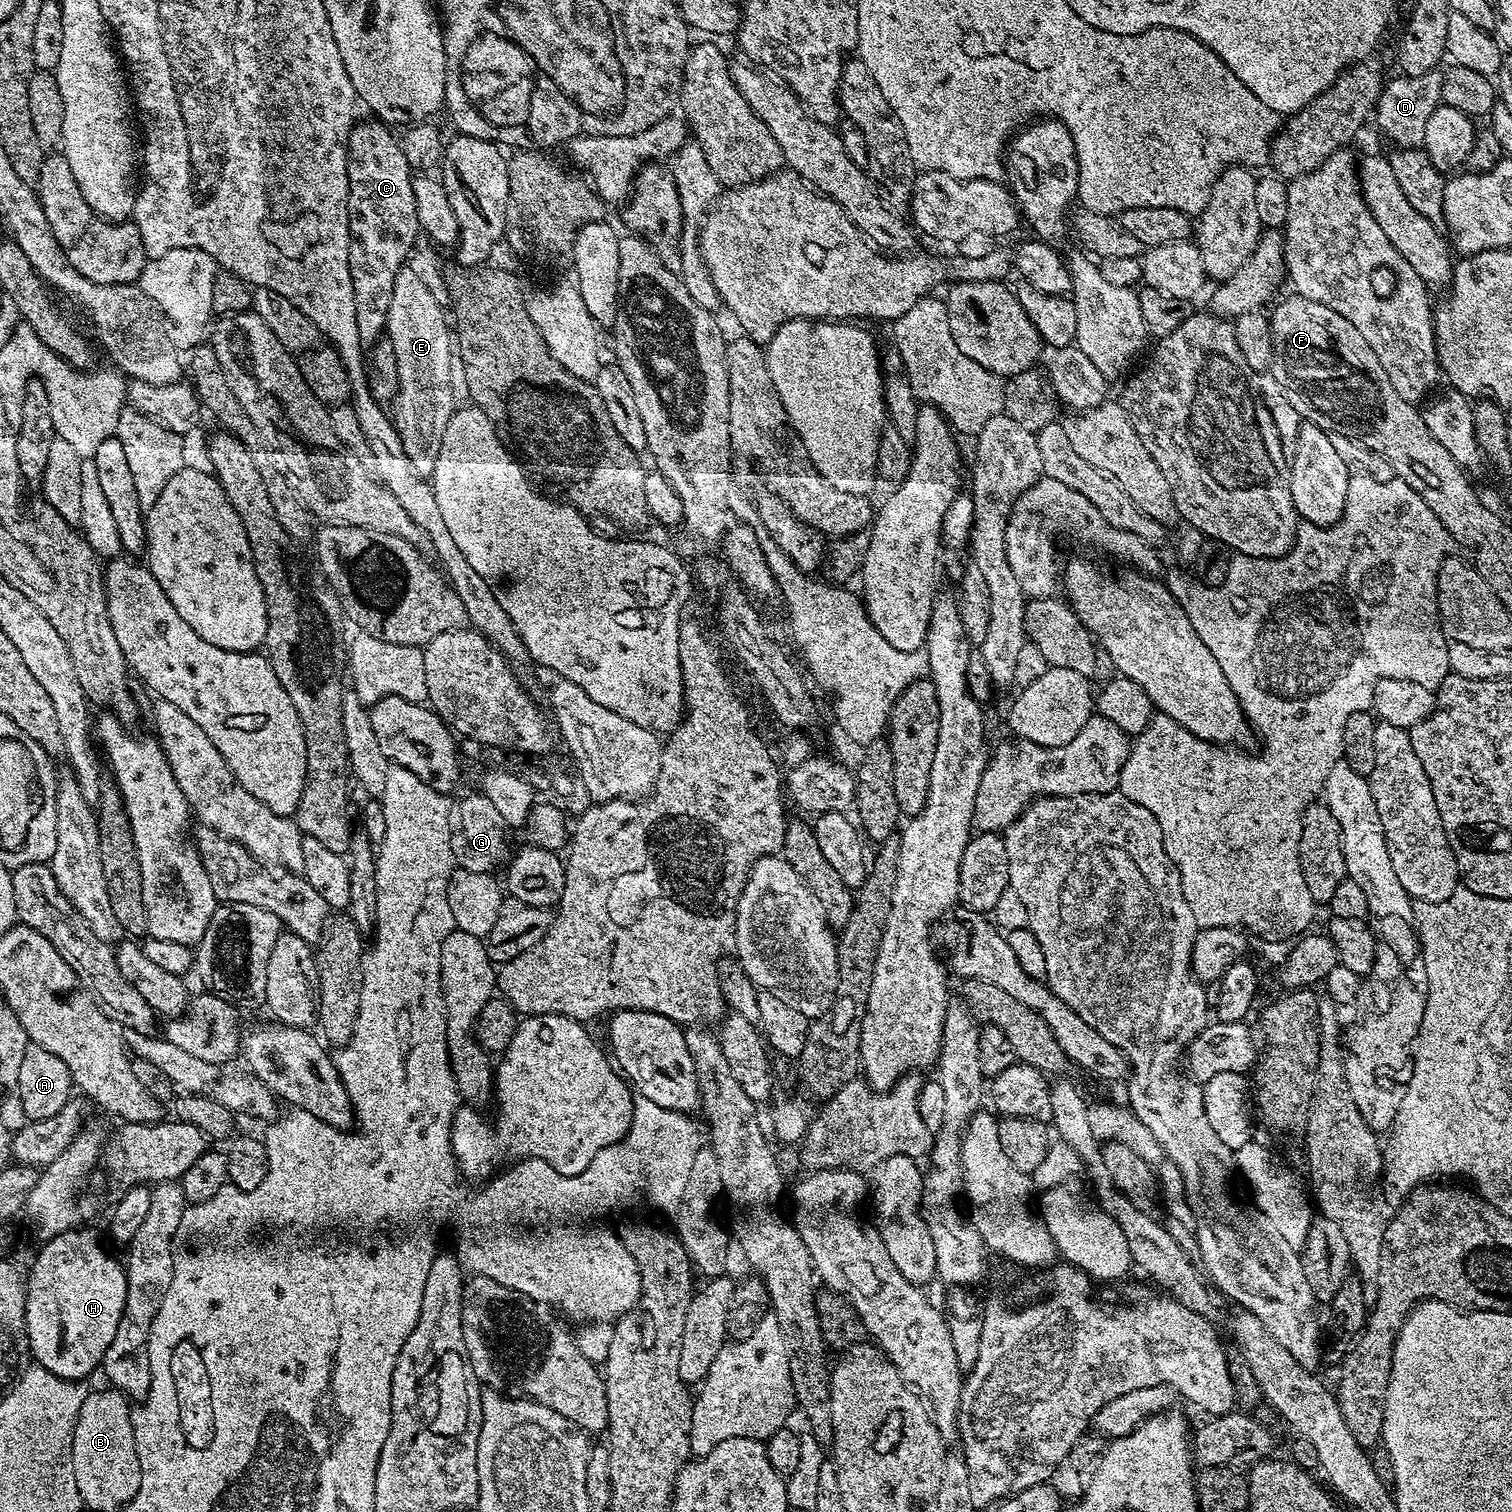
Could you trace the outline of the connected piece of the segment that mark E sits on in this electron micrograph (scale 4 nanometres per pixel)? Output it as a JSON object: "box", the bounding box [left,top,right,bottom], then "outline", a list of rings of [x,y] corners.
{"box":[387,268,454,478],"outline":[[[400,268],[394,278],[394,294],[390,294],[388,307],[387,339],[394,346],[394,358],[398,358],[398,390],[394,401],[394,423],[402,440],[402,450],[410,460],[413,470],[423,478],[431,477],[438,462],[438,450],[442,450],[442,434],[446,434],[446,422],[450,422],[454,411],[454,393],[450,374],[450,350],[454,346],[454,332],[450,320],[444,317],[445,305],[426,290],[414,270]]]}

